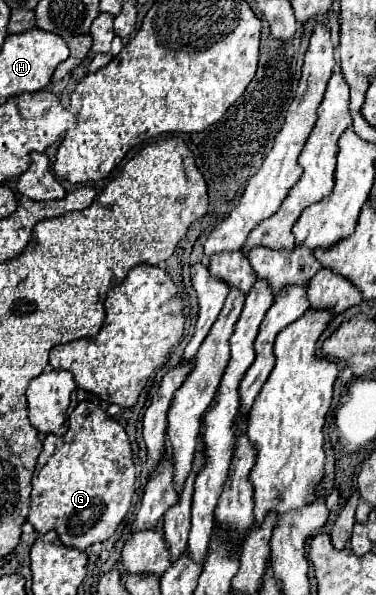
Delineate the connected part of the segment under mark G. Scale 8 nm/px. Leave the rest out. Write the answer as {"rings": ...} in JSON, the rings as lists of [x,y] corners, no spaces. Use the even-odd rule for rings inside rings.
{"rings":[[[82,401],[70,415],[68,431],[62,437],[48,435],[44,439],[44,447],[32,477],[28,521],[40,535],[48,531],[56,531],[66,547],[76,547],[84,551],[92,543],[106,541],[122,523],[122,519],[126,517],[132,505],[134,481],[136,481],[136,471],[134,471],[132,447],[124,427],[116,423],[112,417],[108,417],[108,413],[98,403]]]}

